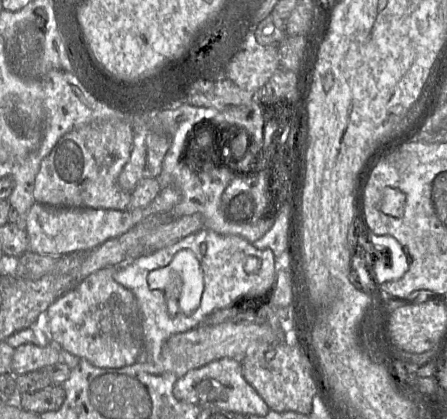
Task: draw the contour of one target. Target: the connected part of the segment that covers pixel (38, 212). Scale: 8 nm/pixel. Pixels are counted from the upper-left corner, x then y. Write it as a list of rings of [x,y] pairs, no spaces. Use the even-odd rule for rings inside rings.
[[[165,186],[148,206],[133,210],[50,206],[35,202],[26,215],[29,250],[49,256],[90,252],[105,241],[126,233],[151,215],[171,212],[179,199],[180,194],[175,187]]]

